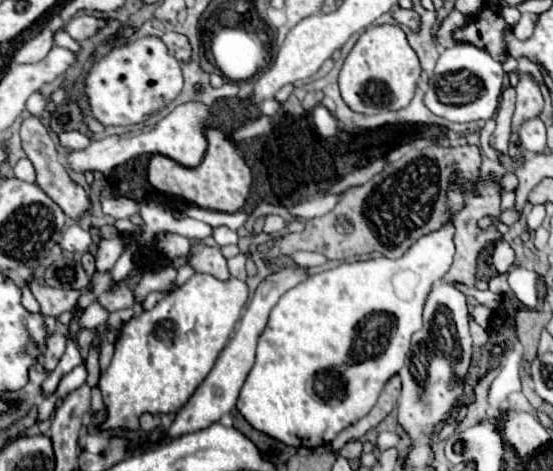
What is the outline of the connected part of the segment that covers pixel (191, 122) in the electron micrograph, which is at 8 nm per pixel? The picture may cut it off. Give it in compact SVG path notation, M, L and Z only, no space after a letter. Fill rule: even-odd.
M187 102L187 104L179 104L175 106L167 116L163 116L161 120L151 124L145 124L143 128L137 130L129 130L125 134L115 134L115 136L107 136L103 140L93 140L89 148L81 150L81 152L71 152L67 156L67 164L69 168L77 170L77 172L103 172L109 174L115 166L125 164L127 160L141 156L141 154L163 154L173 158L175 162L195 168L199 166L199 162L203 160L203 154L207 150L207 138L205 138L205 130L207 124L211 120L211 110L209 106L201 104L201 102Z

